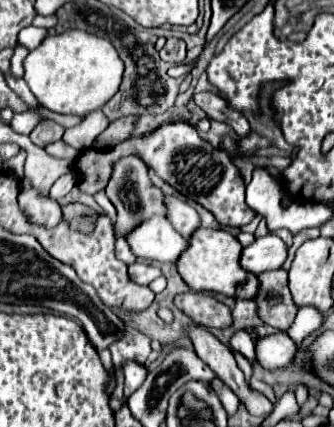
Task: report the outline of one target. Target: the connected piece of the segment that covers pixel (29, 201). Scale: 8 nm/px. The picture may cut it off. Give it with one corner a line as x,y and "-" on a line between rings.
34,188
28,192
22,192
18,196
18,206
30,222
34,222
38,226
46,226
48,230
58,226
58,222
62,220
60,204
52,198
40,198

